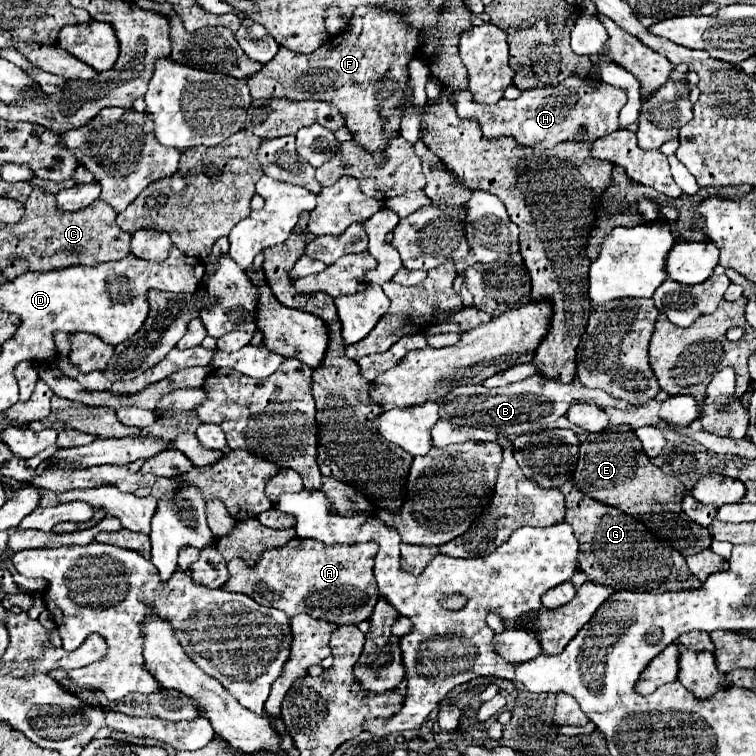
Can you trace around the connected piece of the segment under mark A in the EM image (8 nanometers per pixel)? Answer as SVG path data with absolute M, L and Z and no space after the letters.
M294 538L284 548L266 550L254 568L248 568L240 558L228 562L230 578L222 588L246 594L260 606L278 608L290 618L308 614L336 626L360 624L370 620L378 602L378 586L372 574L376 552L376 542L334 544L328 548L318 540Z

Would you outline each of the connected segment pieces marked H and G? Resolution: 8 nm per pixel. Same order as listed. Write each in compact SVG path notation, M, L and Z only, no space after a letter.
M570 76L558 86L534 88L522 92L516 100L502 98L498 104L482 106L472 100L468 90L458 90L454 96L454 104L460 118L478 120L486 138L512 136L518 144L530 148L554 148L560 142L594 142L606 134L612 134L620 128L618 114L624 108L626 92L614 88L610 84L600 84L596 88L590 86L588 78Z
M572 480L564 482L560 492L566 496L566 522L574 528L574 536L580 542L578 568L586 574L588 582L604 584L616 590L658 594L700 588L702 582L692 576L686 558L672 546L662 544L662 540L656 540L634 516L584 496Z

